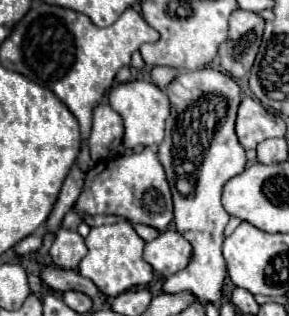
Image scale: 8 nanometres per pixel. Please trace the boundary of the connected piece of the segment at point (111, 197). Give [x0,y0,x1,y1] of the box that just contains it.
[75,147,173,231]

